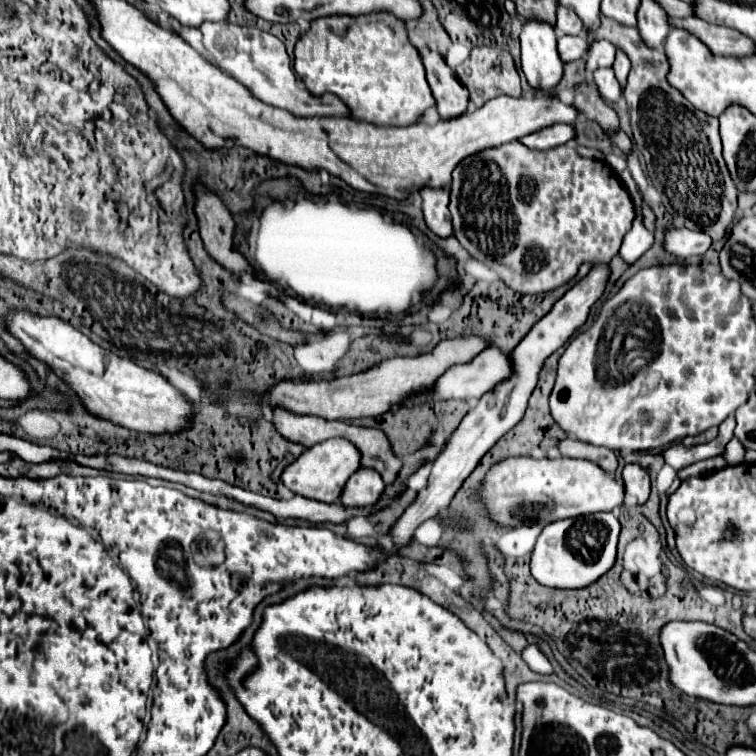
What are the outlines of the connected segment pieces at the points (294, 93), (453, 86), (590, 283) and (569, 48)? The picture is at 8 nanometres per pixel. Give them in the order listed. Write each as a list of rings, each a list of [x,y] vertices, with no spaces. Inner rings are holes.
[[[204,23],[200,27],[204,35],[204,47],[212,53],[218,65],[232,73],[236,81],[246,85],[254,97],[260,101],[286,109],[298,117],[348,117],[350,109],[336,95],[324,93],[322,97],[312,95],[296,77],[290,67],[290,57],[284,43],[272,33],[260,31],[256,27],[238,27],[232,23]]]
[[[422,49],[420,53],[440,117],[460,117],[468,109],[468,89],[458,81],[456,73],[446,65],[440,53],[432,49]]]
[[[594,267],[560,301],[556,301],[554,307],[550,309],[550,313],[546,313],[546,317],[542,317],[542,321],[538,321],[538,325],[534,325],[534,329],[530,329],[530,333],[512,349],[510,355],[514,357],[514,369],[516,369],[514,377],[510,381],[504,381],[502,385],[496,385],[494,393],[486,393],[486,397],[482,397],[478,401],[478,405],[474,409],[470,409],[468,415],[462,419],[460,427],[448,439],[446,449],[432,463],[432,473],[430,473],[428,485],[418,493],[416,501],[404,511],[400,521],[390,531],[390,537],[394,541],[394,549],[386,549],[386,553],[398,551],[400,545],[406,545],[412,539],[412,535],[420,523],[424,523],[426,519],[432,519],[436,513],[446,509],[450,505],[454,493],[462,487],[464,479],[474,471],[474,467],[490,451],[490,447],[494,447],[502,435],[506,435],[514,425],[518,425],[522,421],[524,411],[528,407],[528,397],[532,395],[532,391],[538,383],[538,373],[540,373],[546,357],[550,353],[554,353],[556,349],[560,349],[568,341],[568,337],[586,321],[590,307],[596,303],[596,299],[604,291],[606,279],[608,279],[608,269]]]
[[[564,35],[564,37],[558,39],[558,53],[560,53],[560,57],[562,57],[564,63],[580,59],[588,51],[588,47],[590,47],[588,41],[584,37],[578,37],[578,35],[576,37]]]

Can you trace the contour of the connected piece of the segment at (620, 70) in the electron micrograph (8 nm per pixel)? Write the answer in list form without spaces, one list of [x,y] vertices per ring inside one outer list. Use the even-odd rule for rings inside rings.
[[[616,49],[616,59],[614,59],[614,73],[620,81],[620,85],[624,87],[626,85],[626,77],[628,77],[628,71],[630,71],[630,59],[626,57],[626,53],[622,53],[620,49]]]

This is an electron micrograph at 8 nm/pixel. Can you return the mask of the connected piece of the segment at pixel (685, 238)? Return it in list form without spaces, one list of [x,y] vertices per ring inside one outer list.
[[[672,229],[664,237],[664,247],[668,253],[676,257],[692,257],[692,255],[704,255],[712,245],[712,239],[702,231],[690,231],[690,229]]]

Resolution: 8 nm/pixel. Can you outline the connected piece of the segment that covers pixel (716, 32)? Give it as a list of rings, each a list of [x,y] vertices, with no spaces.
[[[698,17],[670,19],[670,25],[684,27],[690,33],[694,33],[700,41],[708,45],[708,49],[714,55],[724,55],[724,57],[752,57],[754,55],[754,41],[750,41],[750,37],[730,27],[712,25]]]

